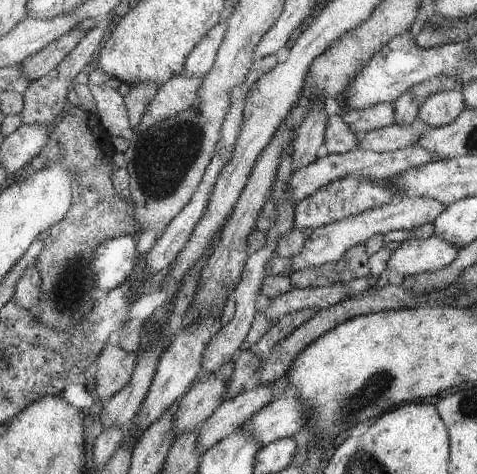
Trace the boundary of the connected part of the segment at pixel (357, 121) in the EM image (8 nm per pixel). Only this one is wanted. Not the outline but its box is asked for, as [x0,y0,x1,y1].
[341,103,394,134]

